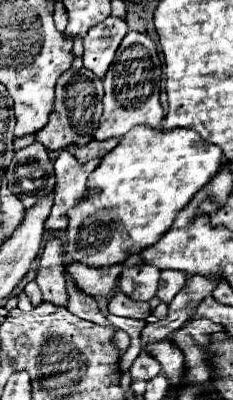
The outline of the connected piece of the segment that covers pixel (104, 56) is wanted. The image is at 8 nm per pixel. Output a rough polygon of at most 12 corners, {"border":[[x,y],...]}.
{"border":[[113,16],[83,38],[85,68],[103,78],[127,22]]}

